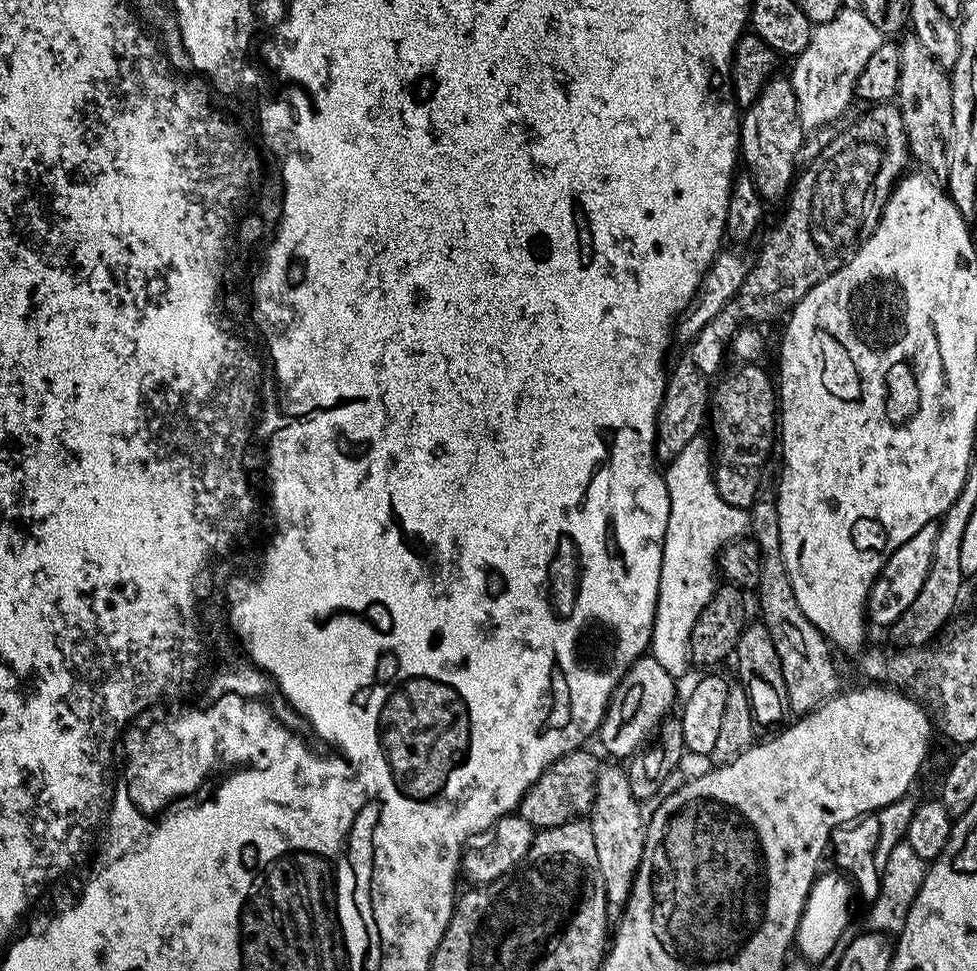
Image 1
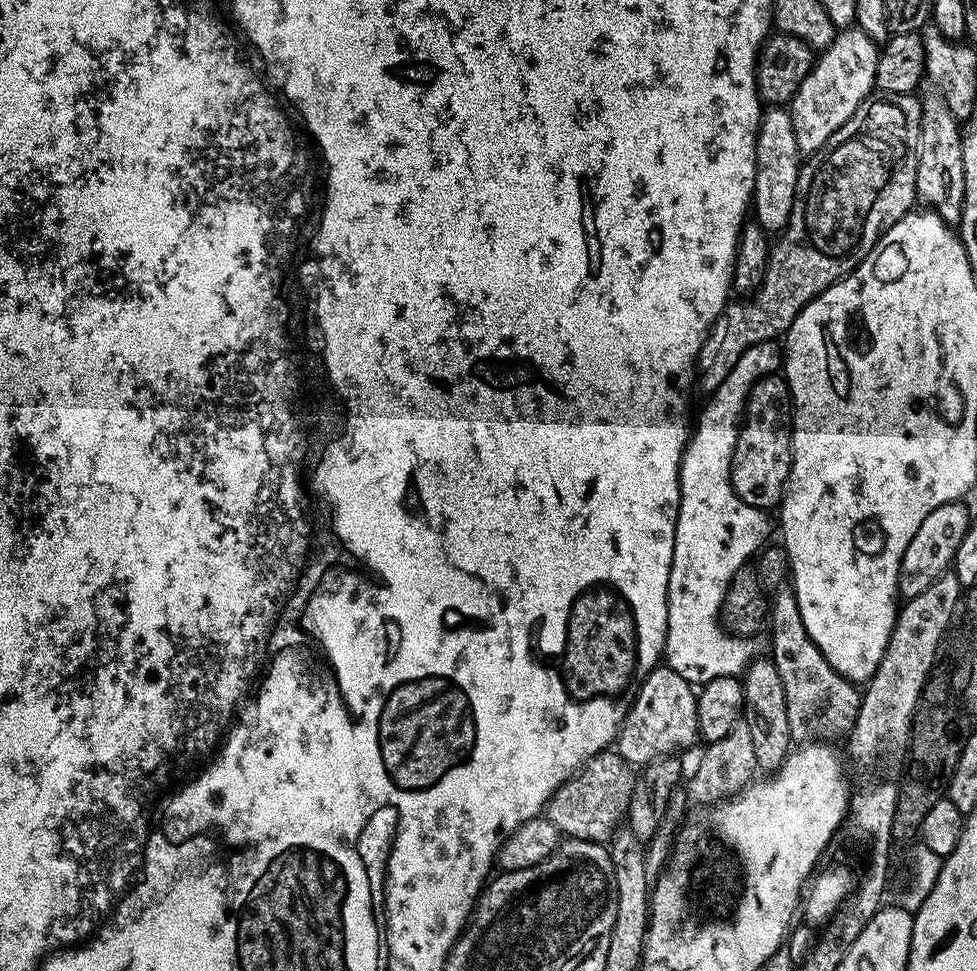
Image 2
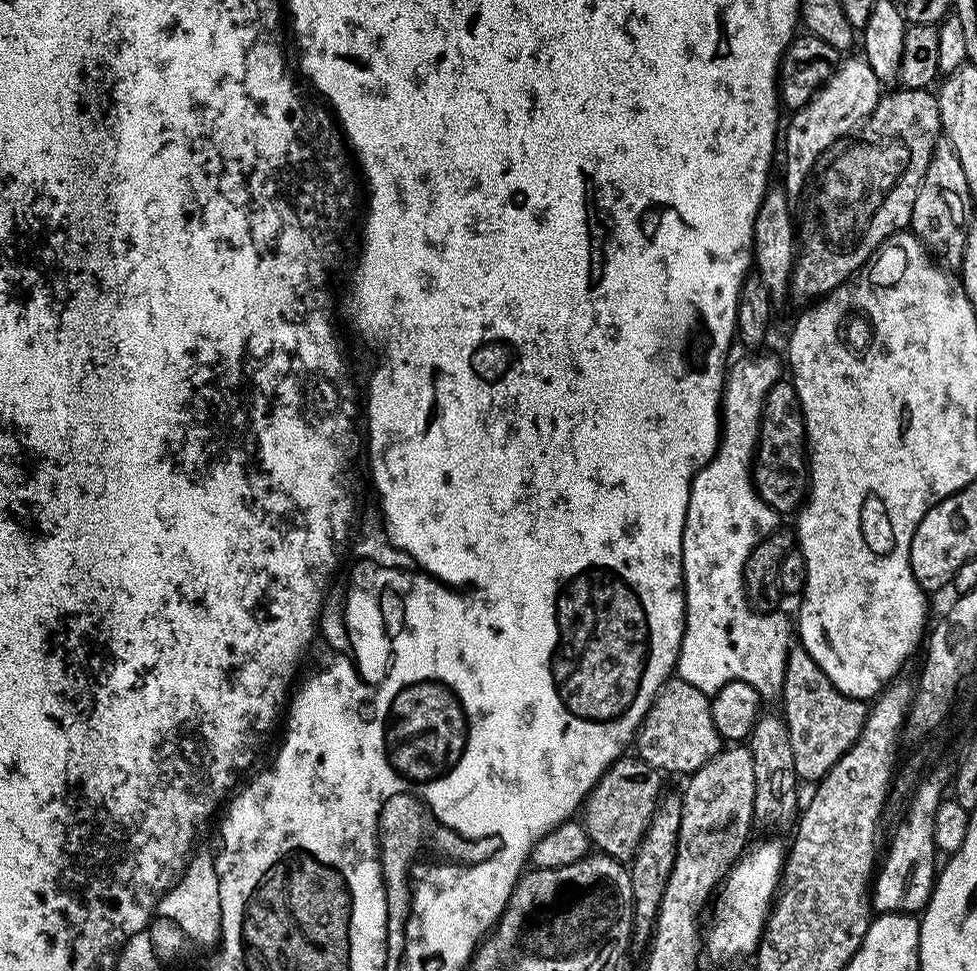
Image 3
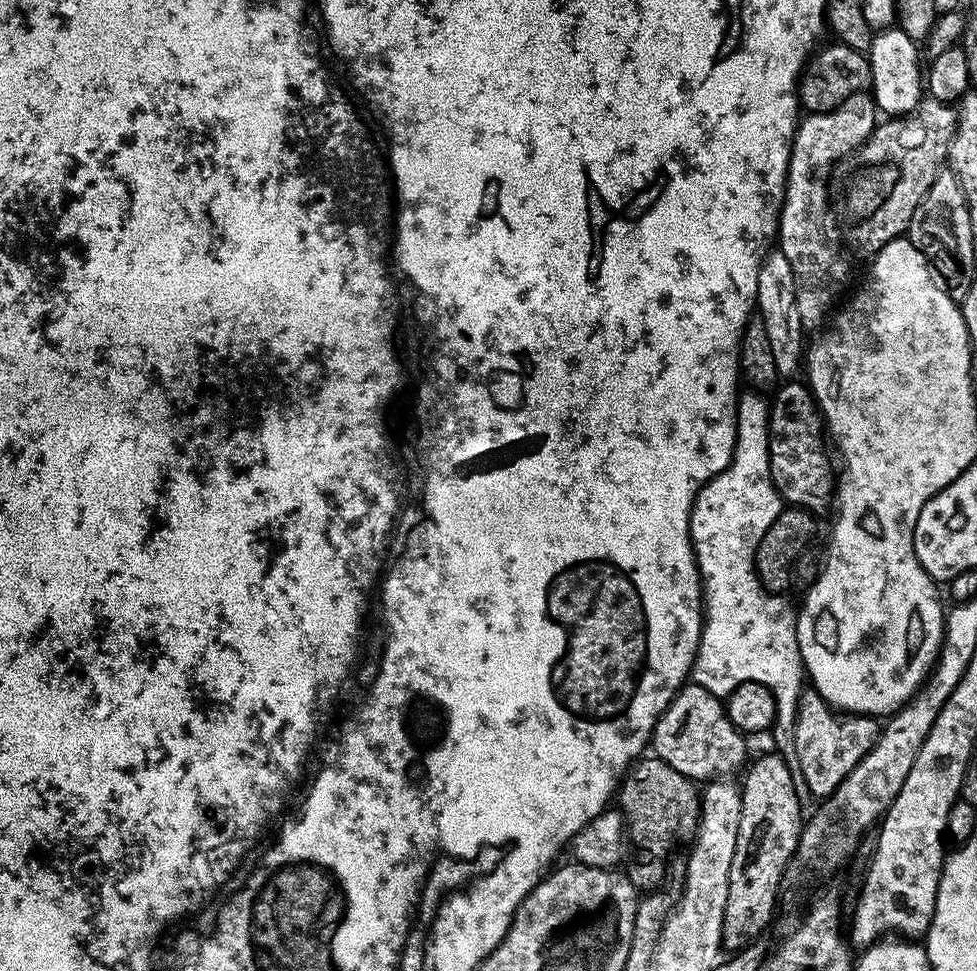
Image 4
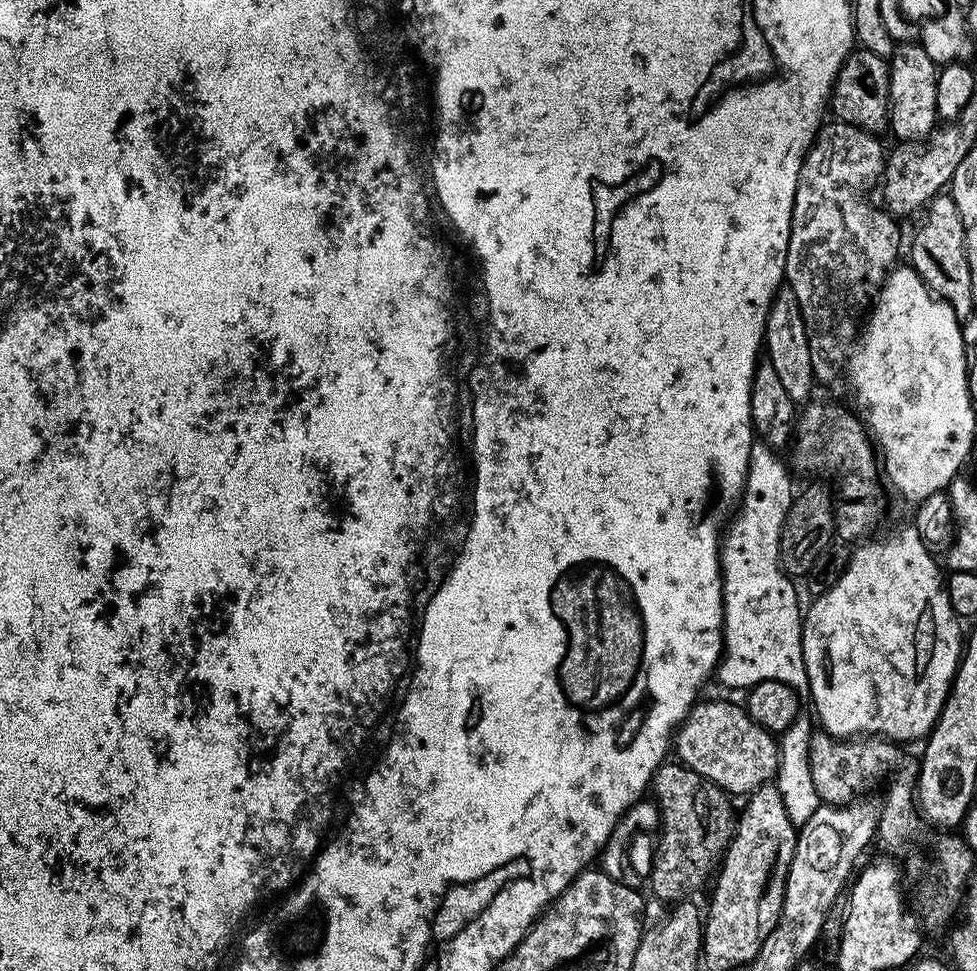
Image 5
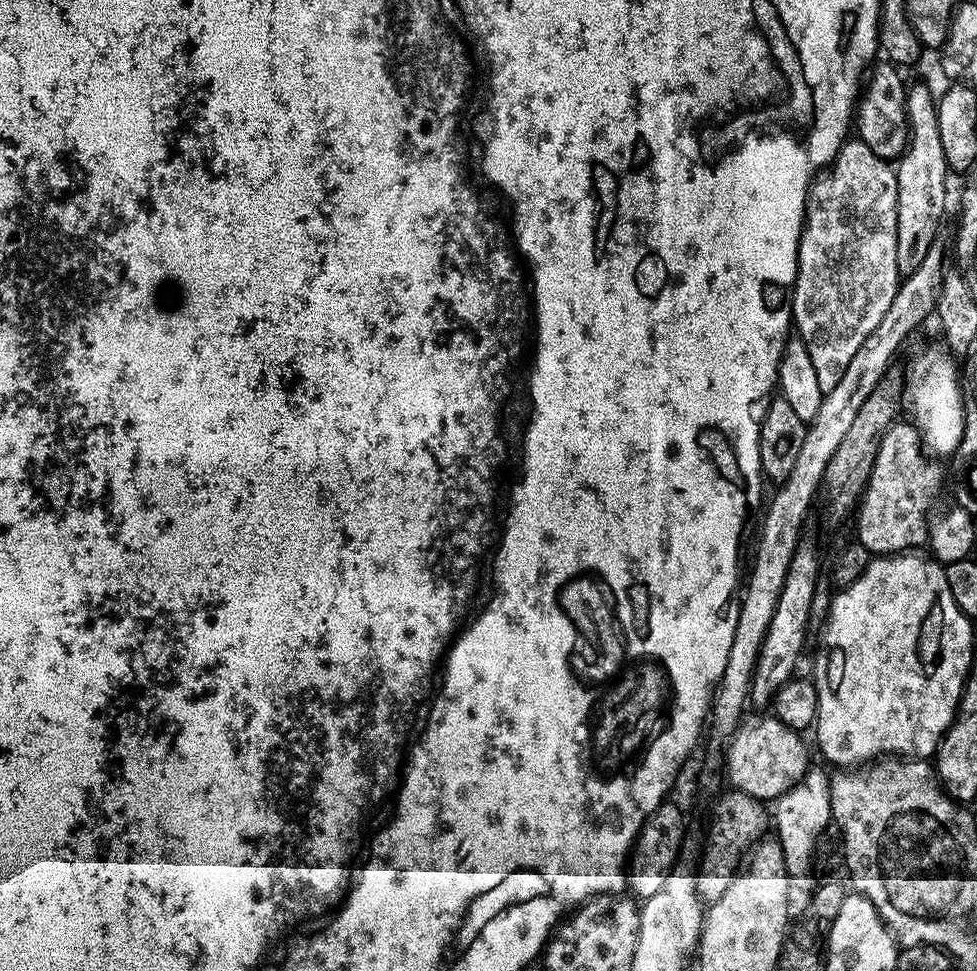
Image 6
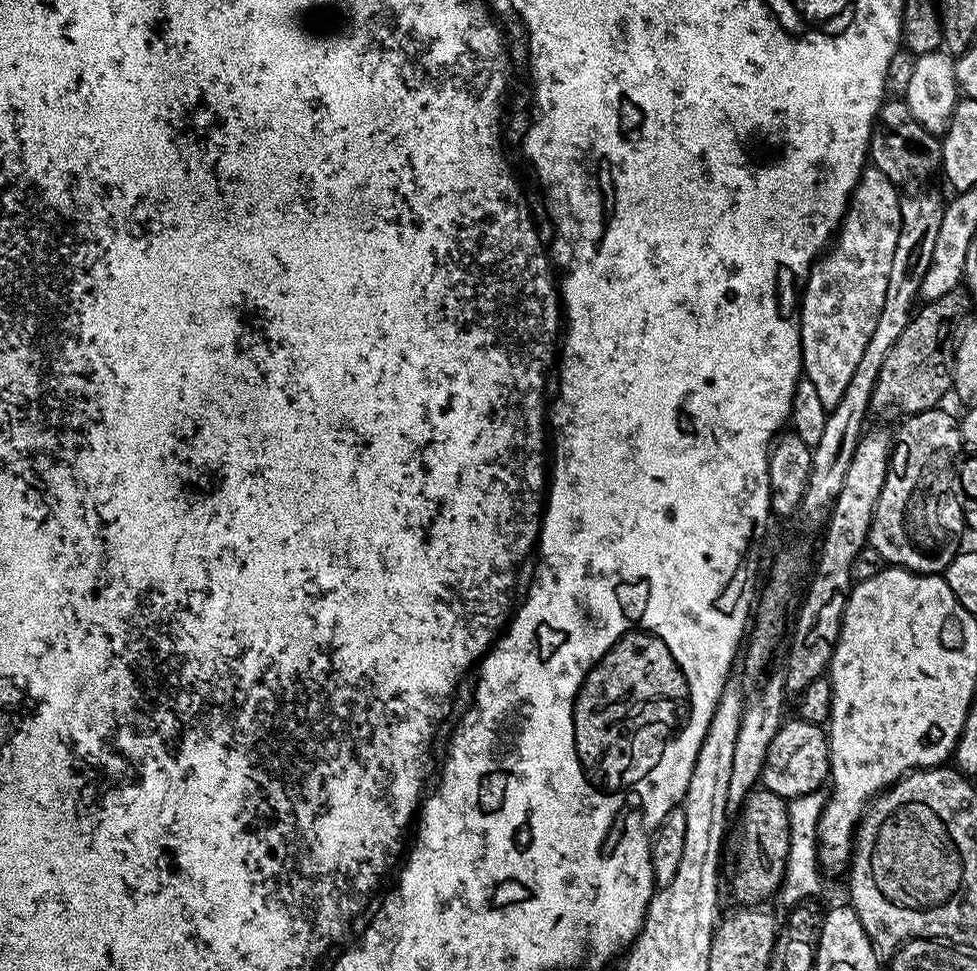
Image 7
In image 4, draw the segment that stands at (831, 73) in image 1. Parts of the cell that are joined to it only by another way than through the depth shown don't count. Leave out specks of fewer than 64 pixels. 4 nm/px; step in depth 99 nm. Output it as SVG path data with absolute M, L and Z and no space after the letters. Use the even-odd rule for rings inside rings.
M857 94L837 104L833 112L805 115L796 125L788 163L788 185L784 188L784 204L780 208L778 250L786 254L786 262L794 269L798 314L802 314L805 333L812 334L825 327L830 313L837 307L836 299L848 284L848 260L840 245L838 217L830 203L828 160L839 162L851 156L871 138L877 123L876 101L871 95Z

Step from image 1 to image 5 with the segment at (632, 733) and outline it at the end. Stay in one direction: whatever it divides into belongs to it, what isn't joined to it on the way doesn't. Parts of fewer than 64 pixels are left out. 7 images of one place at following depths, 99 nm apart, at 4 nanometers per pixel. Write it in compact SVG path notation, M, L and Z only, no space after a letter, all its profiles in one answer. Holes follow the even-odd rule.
M703 700L693 704L688 717L674 733L675 759L717 784L723 792L747 797L775 777L780 761L777 737L754 722L747 707L739 708L728 700Z

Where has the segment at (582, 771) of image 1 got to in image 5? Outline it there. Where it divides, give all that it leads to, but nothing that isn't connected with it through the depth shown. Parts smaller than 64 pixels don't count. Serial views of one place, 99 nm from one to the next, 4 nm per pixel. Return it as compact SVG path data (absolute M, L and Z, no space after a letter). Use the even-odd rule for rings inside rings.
M679 762L661 764L652 778L650 792L655 799L656 807L660 810L660 841L656 844L656 857L652 860L652 892L658 899L672 902L681 895L680 891L692 894L688 892L698 891L708 879L713 879L724 853L728 850L728 843L732 841L732 836L736 832L738 812L737 809L732 809L733 801L729 793L723 792L717 784L702 778L702 774Z

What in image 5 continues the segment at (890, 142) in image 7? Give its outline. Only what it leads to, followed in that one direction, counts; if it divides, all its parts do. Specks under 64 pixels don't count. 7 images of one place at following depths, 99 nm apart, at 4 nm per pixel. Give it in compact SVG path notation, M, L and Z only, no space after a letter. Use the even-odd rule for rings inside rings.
M854 50L846 58L846 62L838 70L836 81L832 84L830 112L839 123L858 126L873 134L889 127L888 109L890 102L890 64L878 54L870 54L863 50Z

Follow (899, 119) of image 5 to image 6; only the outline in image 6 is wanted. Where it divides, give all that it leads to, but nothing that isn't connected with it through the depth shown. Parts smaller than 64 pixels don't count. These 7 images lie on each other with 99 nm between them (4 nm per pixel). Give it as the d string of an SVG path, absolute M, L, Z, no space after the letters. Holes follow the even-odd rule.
M924 84L911 85L904 110L908 117L908 147L895 165L898 178L898 270L901 277L914 274L926 259L926 254L937 243L936 231L944 216L944 199L948 196L950 169L946 162L946 150L942 150L942 138L936 117L937 99Z

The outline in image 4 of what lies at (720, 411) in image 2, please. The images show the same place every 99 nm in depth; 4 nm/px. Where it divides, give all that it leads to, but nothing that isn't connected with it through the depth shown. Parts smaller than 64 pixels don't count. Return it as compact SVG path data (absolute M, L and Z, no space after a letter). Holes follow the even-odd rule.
M747 390L739 395L737 399L736 410L736 442L735 450L732 454L732 461L728 468L712 480L709 480L707 484L703 484L700 487L700 491L696 494L696 499L693 500L692 514L691 514L691 530L693 548L696 551L696 560L700 568L700 574L702 577L702 611L704 617L704 628L700 633L699 649L696 652L696 658L692 664L692 670L690 673L691 679L702 685L706 690L710 690L710 694L724 698L727 697L729 691L733 688L737 688L742 682L762 682L762 686L766 686L770 690L770 694L774 694L774 702L776 703L776 722L770 729L770 737L776 745L774 745L775 751L779 755L783 756L785 760L792 762L796 759L796 751L794 750L794 730L796 729L796 715L798 714L798 702L800 701L800 693L804 691L806 687L806 673L804 671L804 660L801 658L801 648L798 646L797 636L797 618L799 613L793 606L786 600L787 597L783 595L768 592L764 588L764 584L760 580L759 572L756 571L756 552L758 546L762 542L762 538L766 536L770 526L778 518L778 514L783 512L784 499L780 492L777 490L773 482L773 476L770 474L770 458L769 458L769 414L771 407L767 397L754 390Z

